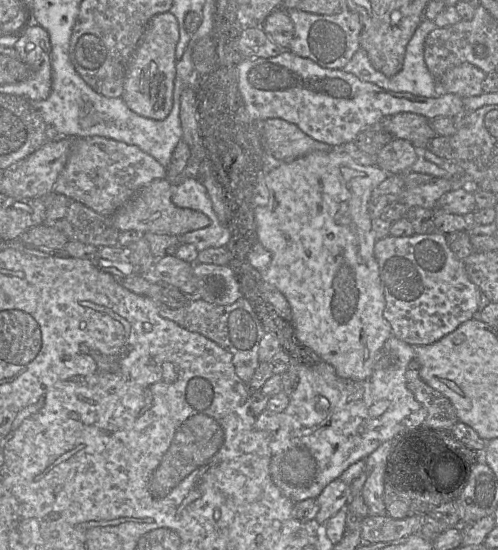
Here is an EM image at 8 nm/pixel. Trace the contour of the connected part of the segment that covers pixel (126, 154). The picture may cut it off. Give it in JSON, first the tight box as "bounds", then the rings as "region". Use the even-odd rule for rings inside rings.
{"bounds":[53,136,166,215],"region":[[[101,136],[68,138],[71,138],[70,153],[53,191],[81,202],[99,214],[112,215],[151,181],[166,178],[166,168],[137,146]]]}

